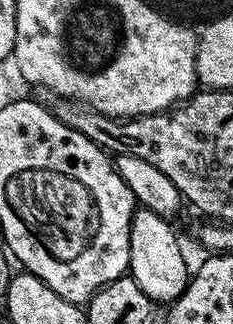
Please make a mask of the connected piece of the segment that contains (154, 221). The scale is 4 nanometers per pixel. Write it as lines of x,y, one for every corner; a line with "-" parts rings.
138,209
132,215
130,225
130,278
146,293
146,297
157,304
171,304
180,298
190,278
190,267
184,260
184,251
180,248
180,239
165,216

